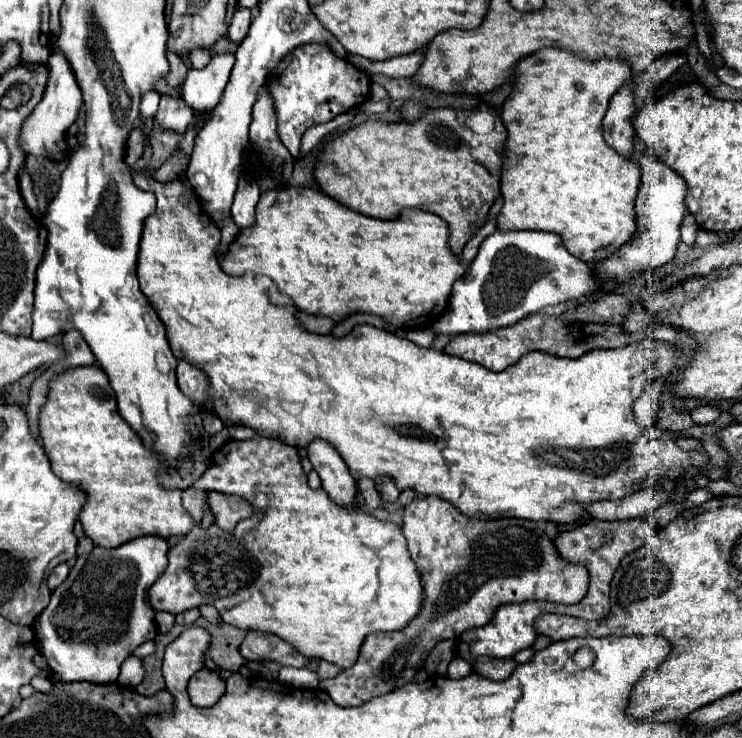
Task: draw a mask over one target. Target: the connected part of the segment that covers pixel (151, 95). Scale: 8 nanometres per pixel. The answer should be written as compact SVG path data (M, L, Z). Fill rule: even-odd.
M147 91L147 93L143 93L143 97L141 97L141 105L139 105L141 115L143 115L143 117L153 117L153 115L157 113L157 105L159 105L159 95L157 95L155 91Z

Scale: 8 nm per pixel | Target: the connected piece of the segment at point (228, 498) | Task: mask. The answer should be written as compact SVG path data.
M211 493L209 505L211 505L211 511L215 515L215 523L223 531L233 531L237 521L241 521L245 517L251 517L255 513L251 509L251 505L247 501L243 501L243 497L237 497L237 495Z

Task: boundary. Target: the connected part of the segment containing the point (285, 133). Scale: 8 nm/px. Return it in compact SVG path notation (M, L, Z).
M325 43L301 45L267 75L265 81L277 113L277 133L293 157L299 155L303 133L319 123L327 123L337 115L363 105L369 99L371 77L337 57Z

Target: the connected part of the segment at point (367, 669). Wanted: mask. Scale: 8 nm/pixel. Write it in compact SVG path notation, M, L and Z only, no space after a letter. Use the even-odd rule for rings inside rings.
M417 495L403 513L401 531L407 539L407 547L411 559L415 561L421 583L423 583L423 603L421 611L403 627L393 633L371 633L365 637L359 657L353 667L343 669L337 677L321 681L321 689L331 695L331 699L341 707L357 707L373 697L391 693L405 683L413 681L413 675L427 659L429 651L445 641L457 639L463 631L485 625L495 609L503 603L523 603L523 601L553 601L553 603L579 603L587 593L587 569L583 565L567 563L563 557L559 559L553 539L543 529L541 523L527 519L475 519L457 511L451 503L439 497L423 497Z

